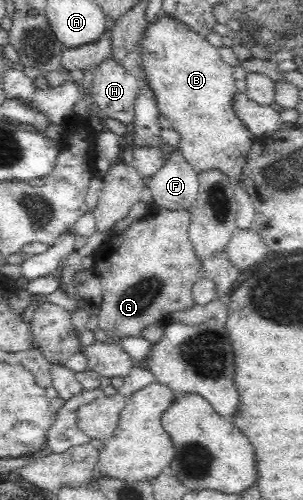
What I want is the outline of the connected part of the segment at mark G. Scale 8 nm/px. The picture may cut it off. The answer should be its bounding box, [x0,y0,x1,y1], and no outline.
[91,209,202,346]

